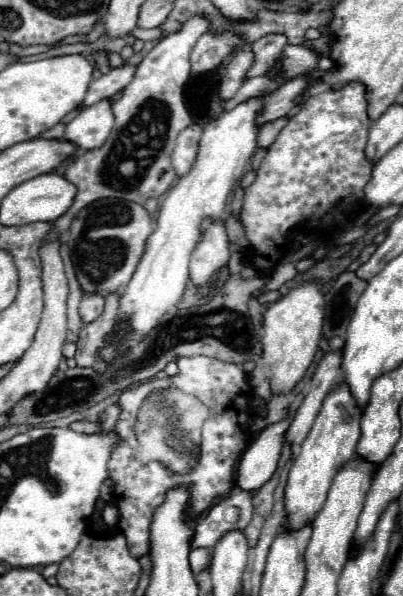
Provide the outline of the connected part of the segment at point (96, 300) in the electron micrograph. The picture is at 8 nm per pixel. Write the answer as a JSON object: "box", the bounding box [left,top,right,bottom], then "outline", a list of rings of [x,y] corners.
{"box":[79,294,105,324],"outline":[[[85,294],[83,300],[81,300],[81,306],[79,306],[79,316],[85,324],[97,320],[103,312],[103,306],[105,306],[105,296],[103,294]]]}

